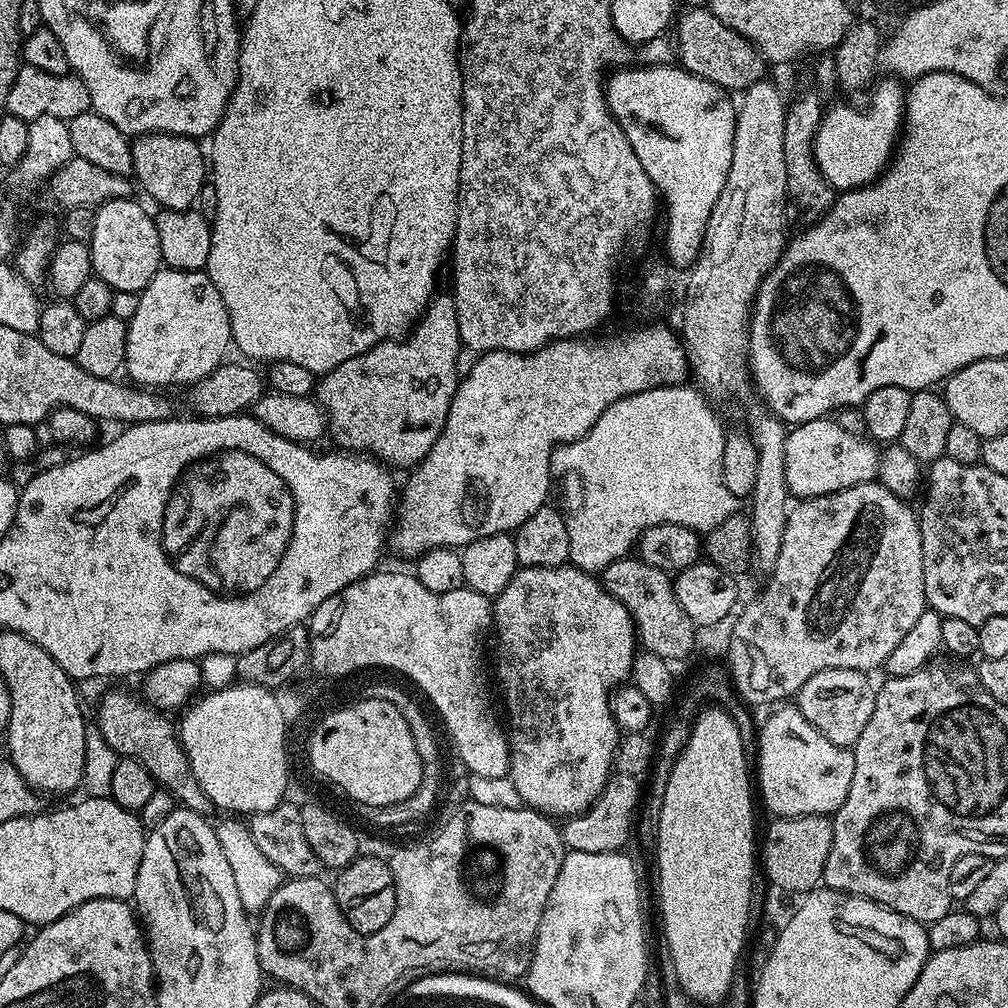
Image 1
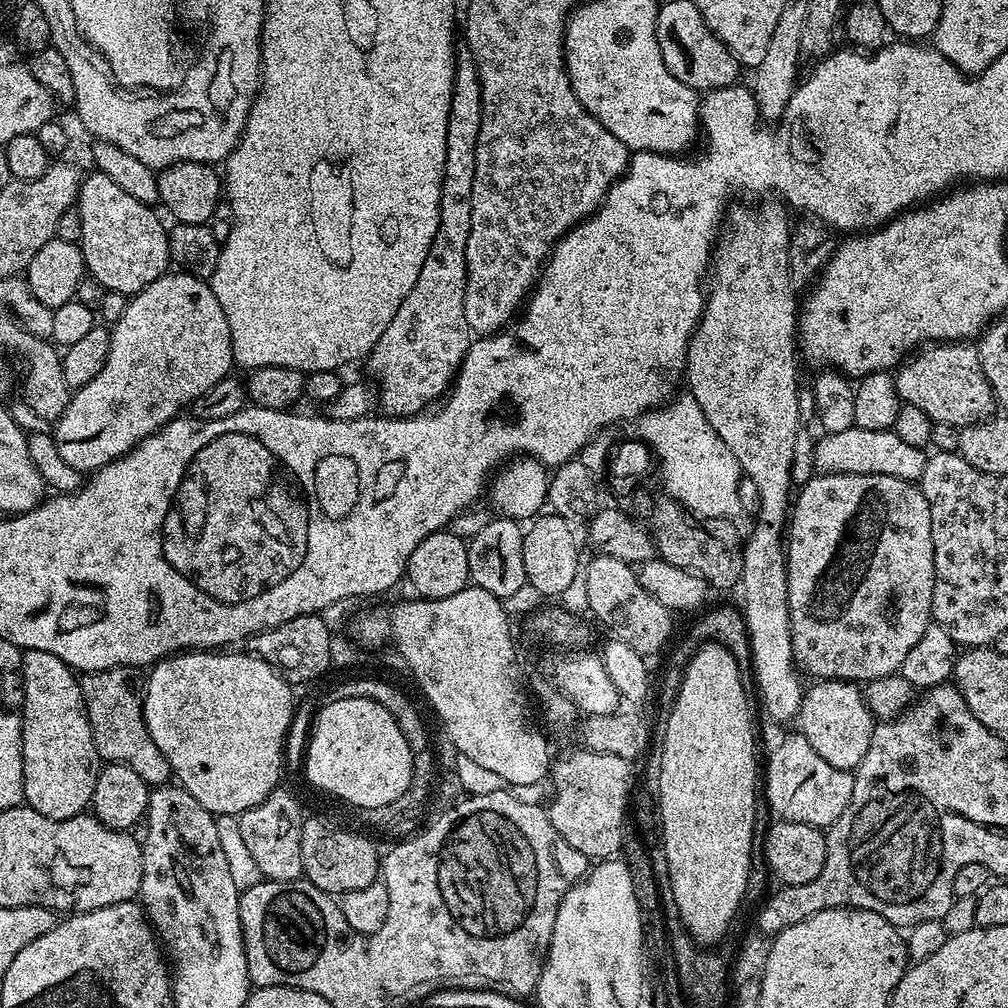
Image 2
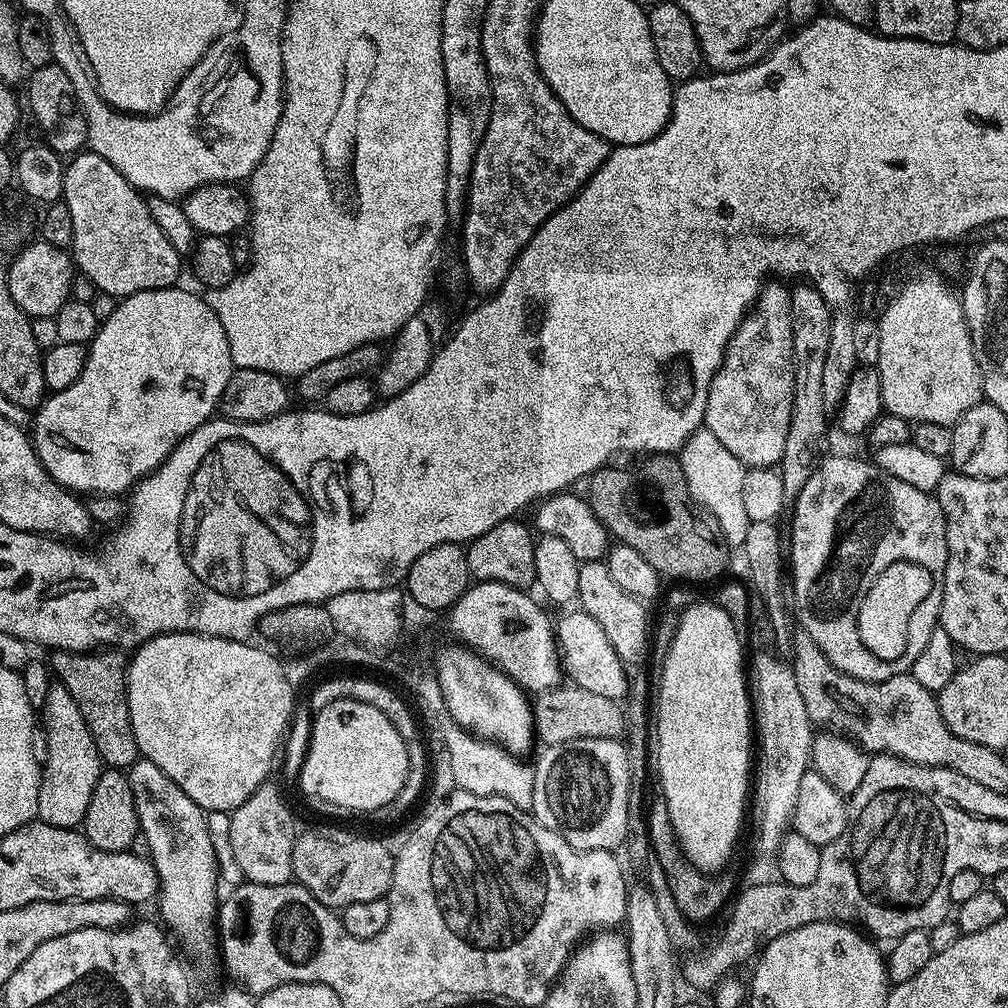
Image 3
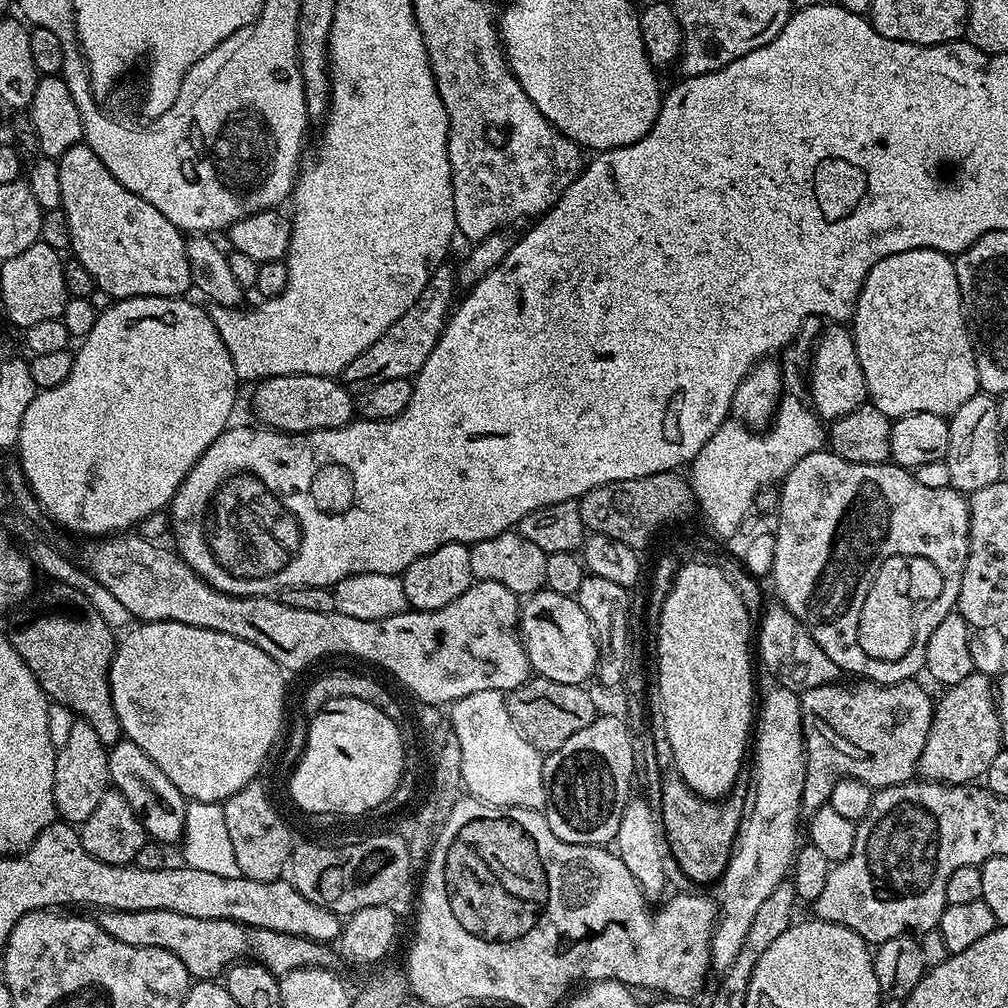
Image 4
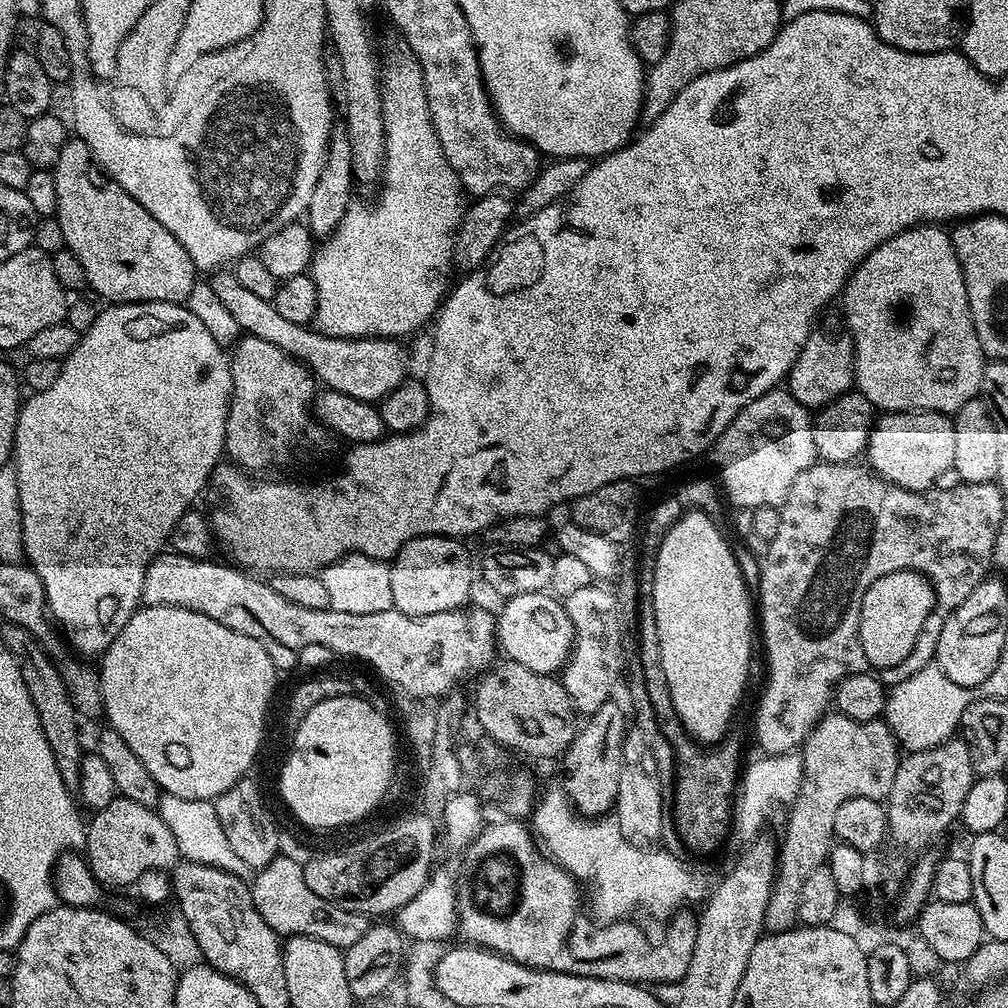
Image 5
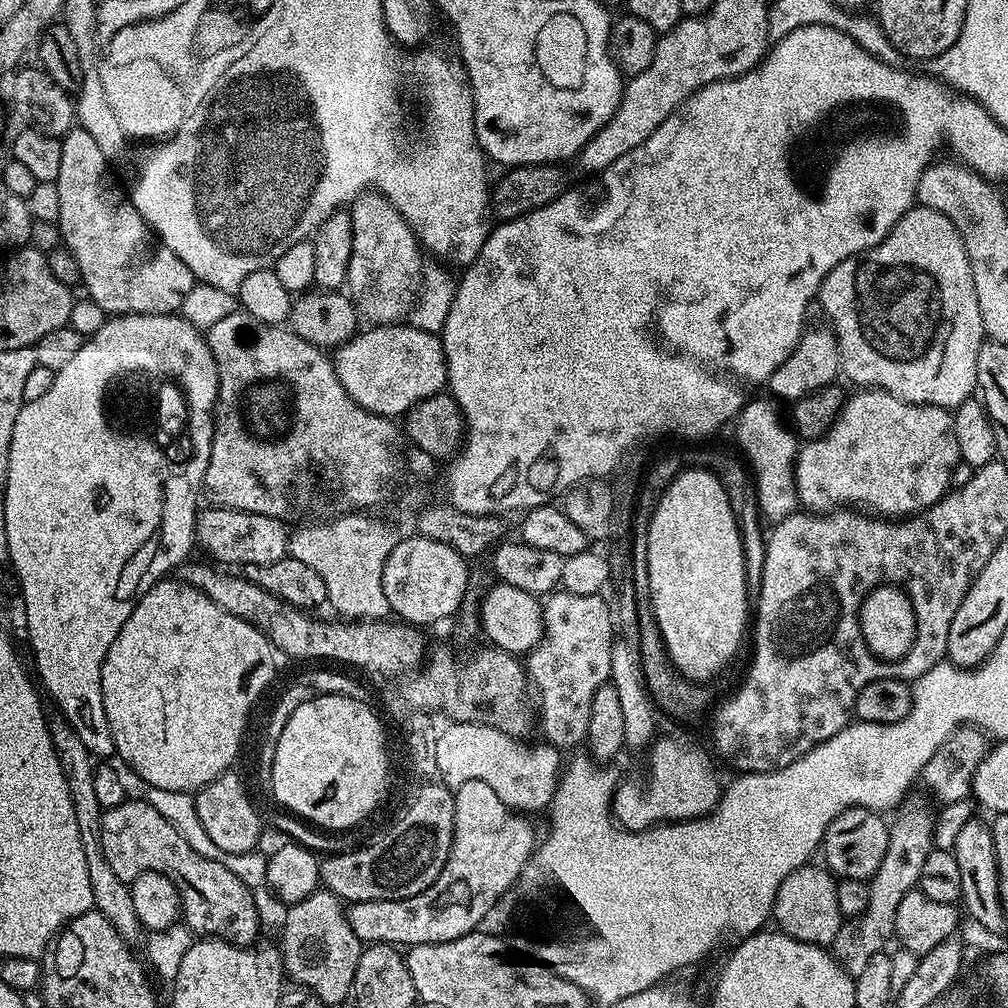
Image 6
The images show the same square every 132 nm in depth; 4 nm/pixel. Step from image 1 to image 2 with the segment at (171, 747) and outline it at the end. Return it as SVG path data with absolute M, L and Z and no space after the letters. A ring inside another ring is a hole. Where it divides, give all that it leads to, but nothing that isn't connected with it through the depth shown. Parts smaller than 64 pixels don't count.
M121 666L81 675L79 682L94 746L101 761L130 766L130 770L135 770L150 786L167 785L173 779L172 767L158 746L154 746L154 738L150 738L144 721L141 673L135 668Z

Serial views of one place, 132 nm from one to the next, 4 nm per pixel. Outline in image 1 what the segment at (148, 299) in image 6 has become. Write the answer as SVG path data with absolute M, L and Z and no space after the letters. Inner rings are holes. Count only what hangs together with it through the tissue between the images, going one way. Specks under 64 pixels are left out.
M136 198L126 200L111 200L95 209L94 234L90 241L92 249L92 270L100 279L106 281L113 290L120 292L133 292L139 294L144 291L154 278L154 274L161 271L160 247L158 246L158 230L153 213L147 212Z

